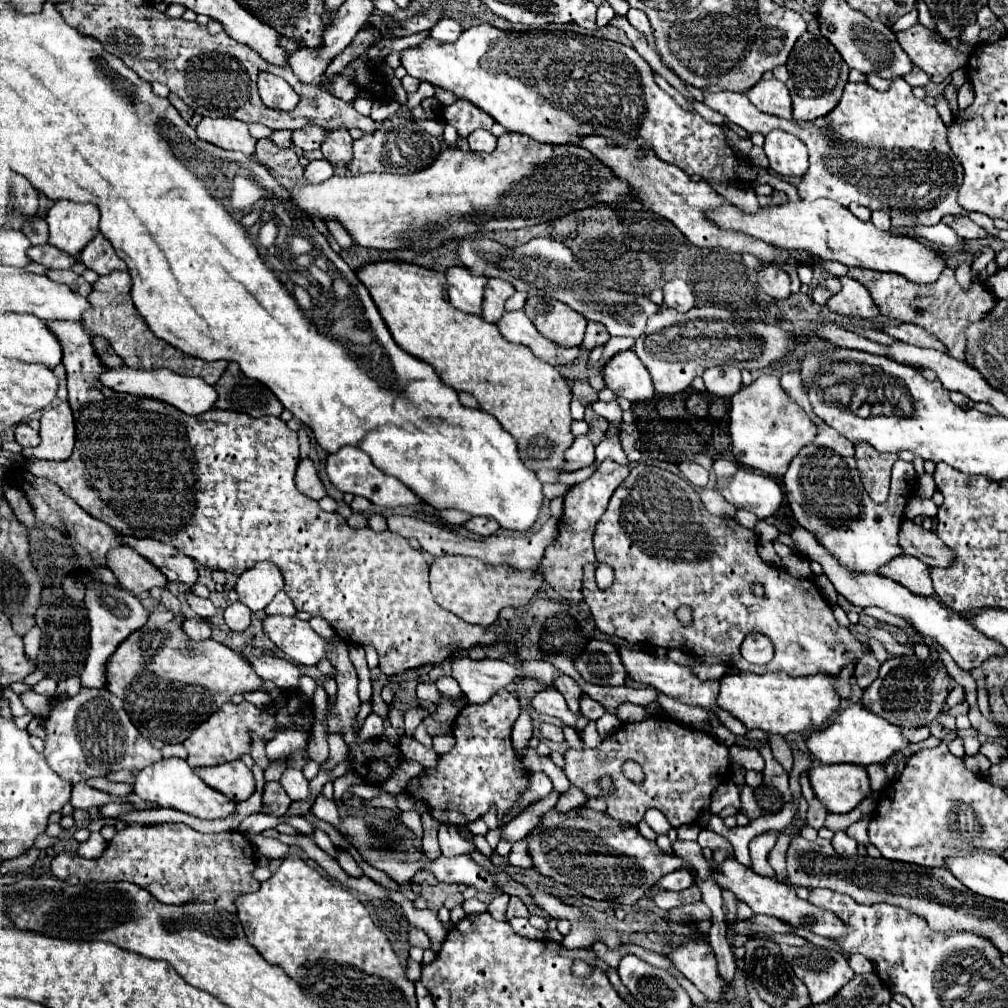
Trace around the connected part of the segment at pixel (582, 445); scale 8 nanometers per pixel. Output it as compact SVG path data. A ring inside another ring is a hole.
M587 434L575 438L573 446L567 450L567 462L563 470L579 470L595 462L595 444L589 440Z

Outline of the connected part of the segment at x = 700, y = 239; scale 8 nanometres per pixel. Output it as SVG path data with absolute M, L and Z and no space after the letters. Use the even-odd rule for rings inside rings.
M591 136L591 138L583 138L579 142L579 146L589 150L607 168L611 168L611 172L619 180L627 182L627 186L631 188L631 194L641 204L645 204L649 210L661 214L663 218L671 220L683 232L683 236L695 246L699 246L699 248L725 248L733 254L753 254L767 264L779 264L779 266L791 264L791 262L809 264L809 266L815 264L815 256L807 254L807 250L779 250L777 246L771 246L767 242L759 242L757 238L749 238L747 234L729 232L729 230L723 230L717 224L713 224L707 218L707 210L719 208L723 202L727 202L727 198L721 196L719 192L715 192L707 182L693 182L683 170L655 158L655 154L647 154L643 158L637 158L637 146L641 146L641 142L629 142L627 146L617 148L617 146L609 146L599 136Z

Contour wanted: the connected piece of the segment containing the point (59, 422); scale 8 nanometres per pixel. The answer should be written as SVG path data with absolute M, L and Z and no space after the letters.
M69 402L43 410L39 434L39 446L23 448L21 454L25 460L67 460L71 456L75 444L75 426Z

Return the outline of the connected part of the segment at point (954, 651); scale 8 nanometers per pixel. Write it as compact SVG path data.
M797 526L791 532L793 542L797 544L799 552L809 558L815 560L823 566L823 572L827 574L827 578L833 582L835 590L845 596L851 604L861 606L861 608L869 608L869 606L877 606L883 608L889 614L895 614L899 618L903 618L905 622L909 622L923 638L931 638L935 640L939 646L943 646L951 658L957 662L957 666L961 670L971 670L971 668L979 668L983 660L987 660L989 656L1003 656L1007 654L1007 650L999 644L999 642L991 642L991 638L979 634L961 614L949 610L947 606L943 606L935 596L919 596L919 594L911 594L911 590L907 590L905 586L897 584L891 578L885 576L877 576L877 574L859 574L859 572L849 572L845 570L817 540L811 532L803 530L801 526Z

